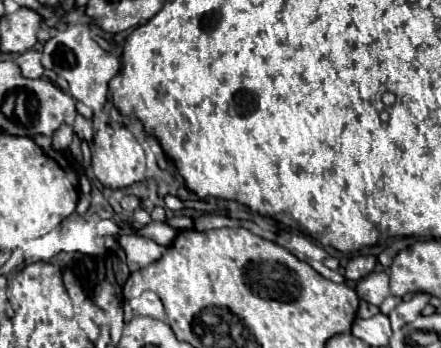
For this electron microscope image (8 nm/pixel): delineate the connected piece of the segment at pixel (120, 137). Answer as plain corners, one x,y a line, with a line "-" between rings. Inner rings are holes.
76,115
74,133
82,141
86,141
90,145
92,169
94,169
96,179
104,187
108,187
108,189
124,189
124,187
130,187
130,185
134,185
134,183
144,179
144,173
146,173
146,153
144,153
142,145
136,141
136,137
132,135
130,129
106,125
106,129
94,131
90,119
86,119
82,115

